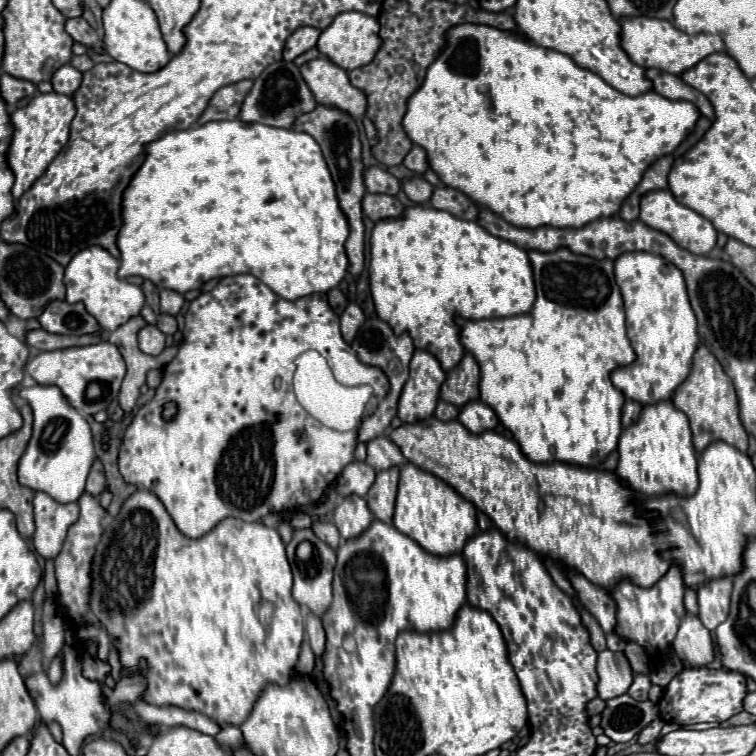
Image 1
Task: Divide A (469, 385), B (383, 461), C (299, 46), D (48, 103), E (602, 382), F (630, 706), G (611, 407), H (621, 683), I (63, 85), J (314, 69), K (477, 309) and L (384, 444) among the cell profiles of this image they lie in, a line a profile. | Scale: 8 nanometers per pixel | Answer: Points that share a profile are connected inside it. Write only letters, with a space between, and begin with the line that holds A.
A
B L
C
D
E G
F
H
I
J
K

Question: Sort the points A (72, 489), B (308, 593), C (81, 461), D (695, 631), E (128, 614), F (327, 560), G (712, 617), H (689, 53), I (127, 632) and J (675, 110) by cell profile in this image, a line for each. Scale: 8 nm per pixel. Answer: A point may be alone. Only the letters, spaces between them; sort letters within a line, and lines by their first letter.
A C
B F
D
E I
G
H
J

